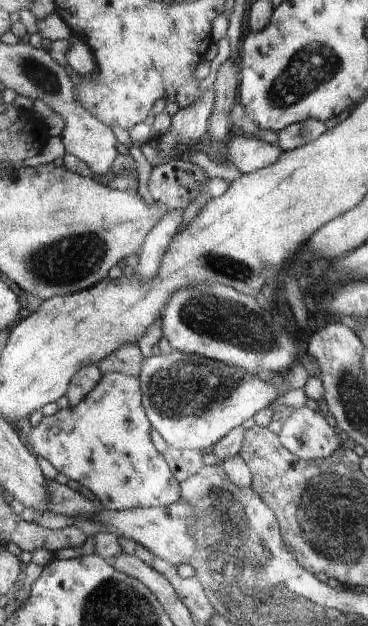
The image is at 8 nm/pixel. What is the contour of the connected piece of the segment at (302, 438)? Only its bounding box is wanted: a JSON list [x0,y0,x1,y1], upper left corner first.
[279,405,338,460]

